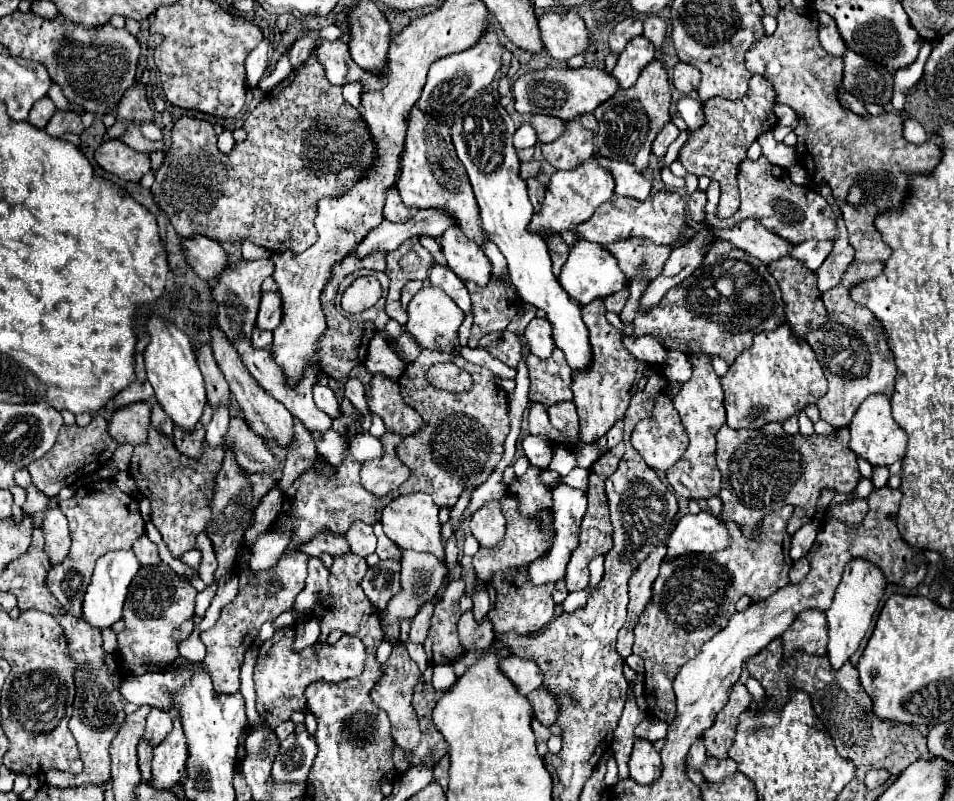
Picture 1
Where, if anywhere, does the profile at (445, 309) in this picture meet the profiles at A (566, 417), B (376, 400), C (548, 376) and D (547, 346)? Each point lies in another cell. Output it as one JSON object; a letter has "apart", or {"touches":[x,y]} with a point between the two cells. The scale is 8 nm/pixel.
{"A":"apart","B":"apart","C":"apart","D":"apart"}

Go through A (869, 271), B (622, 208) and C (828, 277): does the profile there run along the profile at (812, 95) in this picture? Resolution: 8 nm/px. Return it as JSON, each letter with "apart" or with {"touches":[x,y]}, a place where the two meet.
{"A":{"touches":[869,262]},"B":"apart","C":{"touches":[841,217]}}

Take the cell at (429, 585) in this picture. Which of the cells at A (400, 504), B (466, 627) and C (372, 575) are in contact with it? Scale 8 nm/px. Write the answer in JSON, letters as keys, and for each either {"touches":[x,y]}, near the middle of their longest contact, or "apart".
{"A":{"touches":[420,551]},"B":"apart","C":{"touches":[399,585]}}

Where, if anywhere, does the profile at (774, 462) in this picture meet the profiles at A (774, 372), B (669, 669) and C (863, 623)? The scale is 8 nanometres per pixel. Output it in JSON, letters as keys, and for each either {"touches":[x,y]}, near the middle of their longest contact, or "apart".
{"A":{"touches":[752,428]},"B":{"touches":[761,519]},"C":"apart"}

